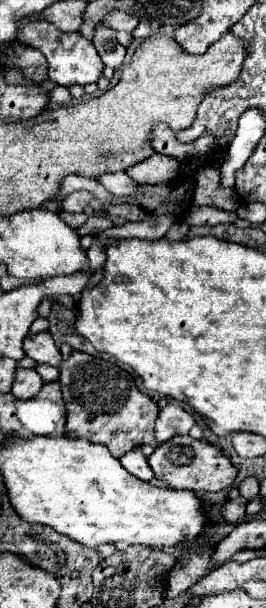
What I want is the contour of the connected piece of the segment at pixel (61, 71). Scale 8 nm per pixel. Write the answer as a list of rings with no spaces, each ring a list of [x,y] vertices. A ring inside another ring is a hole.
[[[38,21],[38,23],[28,23],[22,31],[18,31],[18,41],[44,53],[48,61],[48,79],[58,85],[64,87],[88,85],[88,83],[98,83],[98,79],[102,77],[104,63],[92,41],[86,39],[82,33],[64,33],[46,21]]]

